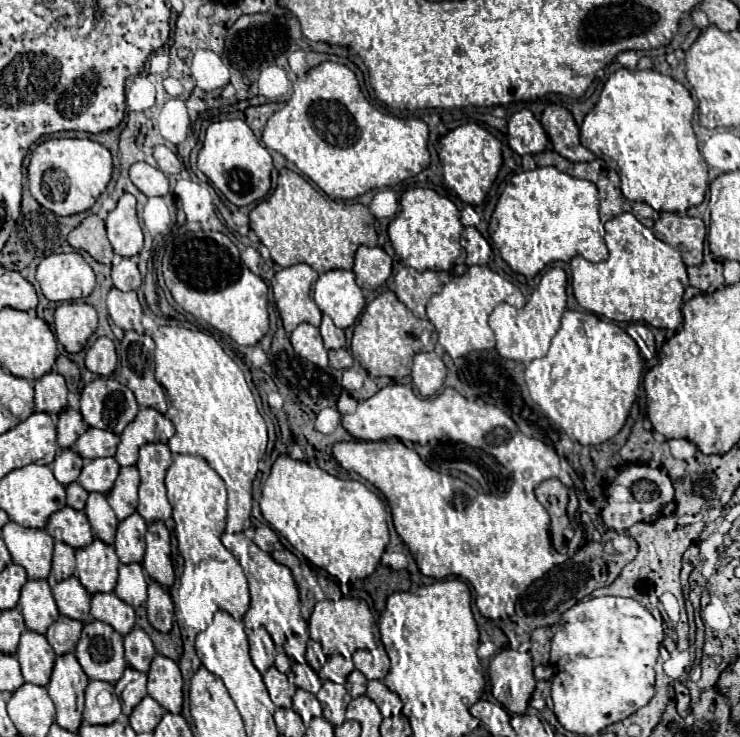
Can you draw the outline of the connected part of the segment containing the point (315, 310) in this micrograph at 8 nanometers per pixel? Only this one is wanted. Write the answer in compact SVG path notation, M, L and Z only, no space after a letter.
M294 264L274 274L272 292L284 330L288 334L302 322L308 322L312 326L320 324L322 312L310 298L316 278L318 272L312 270L308 264Z

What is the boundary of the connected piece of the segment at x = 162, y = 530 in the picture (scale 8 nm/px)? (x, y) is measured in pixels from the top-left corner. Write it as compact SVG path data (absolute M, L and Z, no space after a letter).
M162 520L150 522L144 540L146 540L146 554L142 562L144 570L152 580L170 588L174 584L174 568L170 560L170 530L166 528L166 522Z

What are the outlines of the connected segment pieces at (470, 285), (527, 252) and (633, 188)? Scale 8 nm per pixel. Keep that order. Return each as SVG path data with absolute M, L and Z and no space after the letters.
M470 266L468 272L462 276L454 276L436 296L432 296L426 304L428 320L434 324L438 332L438 342L446 348L452 358L466 356L474 350L492 350L494 348L494 332L490 332L488 316L500 302L508 302L516 308L526 304L522 292L502 278L500 274L492 272L488 266Z
M542 166L510 178L492 212L488 234L498 246L502 260L524 276L536 276L546 264L556 260L570 262L574 256L590 262L608 258L596 186L554 166Z
M620 68L608 78L596 106L586 114L580 126L580 142L618 172L622 194L628 200L646 202L654 210L684 212L702 204L708 188L708 166L698 150L698 140L690 122L694 110L696 106L690 92L674 78L656 70Z

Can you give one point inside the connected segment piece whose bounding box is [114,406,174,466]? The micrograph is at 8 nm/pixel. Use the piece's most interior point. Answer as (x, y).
(150, 426)

